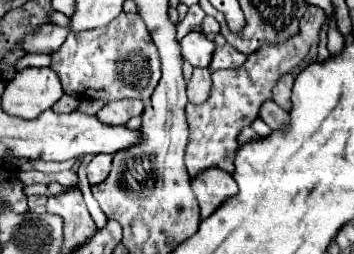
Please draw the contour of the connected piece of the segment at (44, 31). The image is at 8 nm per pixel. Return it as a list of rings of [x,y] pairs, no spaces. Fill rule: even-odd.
[[[54,23],[43,24],[36,33],[24,35],[24,39],[18,41],[18,45],[26,53],[52,53],[64,43],[67,36],[66,27],[60,27]]]

